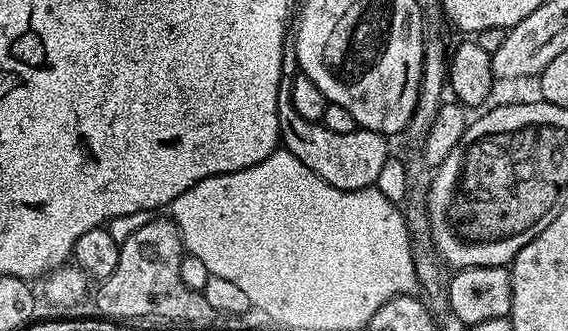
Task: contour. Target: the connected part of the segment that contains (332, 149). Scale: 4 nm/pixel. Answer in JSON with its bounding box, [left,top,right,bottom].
[277,43,390,191]

